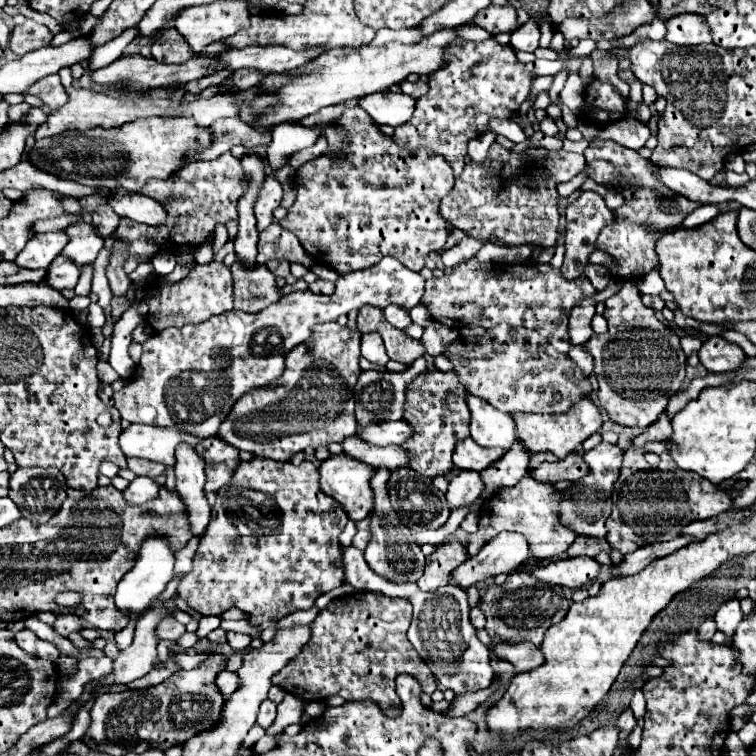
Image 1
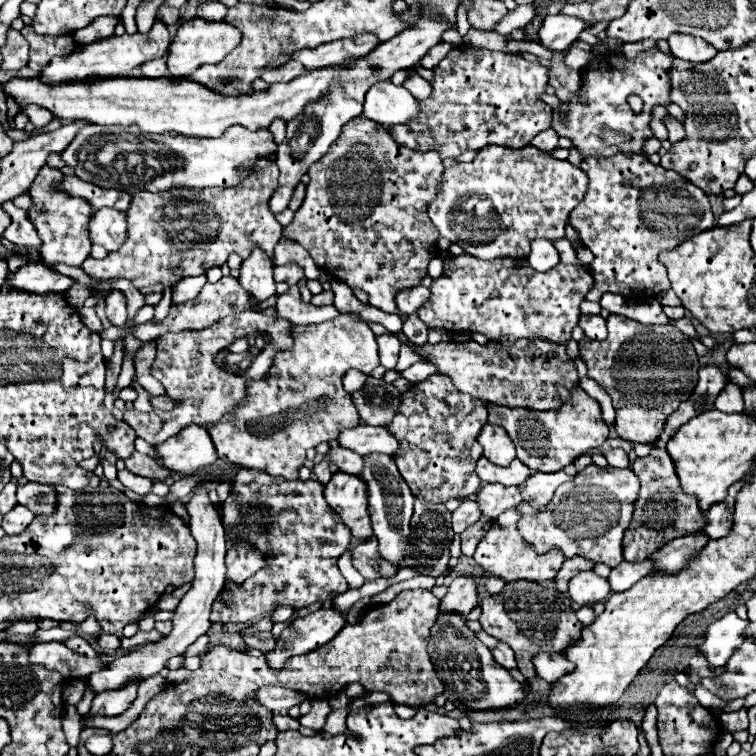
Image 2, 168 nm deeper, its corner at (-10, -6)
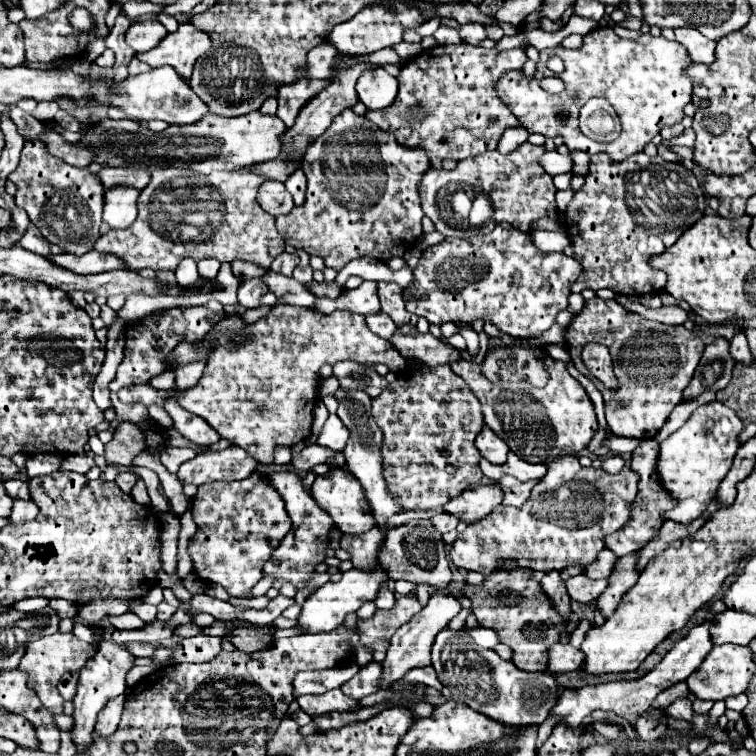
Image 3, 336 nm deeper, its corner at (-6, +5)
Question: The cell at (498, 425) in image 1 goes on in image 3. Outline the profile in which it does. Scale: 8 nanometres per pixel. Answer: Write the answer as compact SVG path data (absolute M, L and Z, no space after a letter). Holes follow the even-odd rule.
M484 425L482 431L476 437L476 447L482 453L482 457L486 457L490 463L502 465L506 461L508 455L508 445L488 427Z

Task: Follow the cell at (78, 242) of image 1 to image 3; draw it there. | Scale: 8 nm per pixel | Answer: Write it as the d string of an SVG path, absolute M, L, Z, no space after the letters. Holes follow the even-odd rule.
M120 185L118 189L106 191L104 193L104 223L108 223L110 229L126 229L128 225L132 225L136 219L136 199L138 199L138 191L128 185Z

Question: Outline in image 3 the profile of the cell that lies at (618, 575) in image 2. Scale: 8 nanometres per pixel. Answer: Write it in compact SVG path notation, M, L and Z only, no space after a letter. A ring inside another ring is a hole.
M606 547L606 549L602 549L602 553L598 553L596 561L590 563L590 565L584 569L584 573L586 573L590 579L608 579L608 577L612 575L612 571L614 571L616 561L618 561L618 557Z

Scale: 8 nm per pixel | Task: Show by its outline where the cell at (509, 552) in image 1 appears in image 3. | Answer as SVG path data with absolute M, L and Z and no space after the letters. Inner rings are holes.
M434 591L430 595L430 601L426 603L426 607L414 615L406 625L402 625L394 637L390 639L390 649L388 649L388 655L386 659L382 661L382 667L384 667L384 675L380 679L380 687L382 689L390 689L390 685L398 679L404 677L406 671L414 669L414 667L426 667L430 665L430 647L434 643L434 637L440 629L444 629L448 625L448 621L452 617L456 617L460 613L460 601L456 595L452 593L444 593L444 591Z

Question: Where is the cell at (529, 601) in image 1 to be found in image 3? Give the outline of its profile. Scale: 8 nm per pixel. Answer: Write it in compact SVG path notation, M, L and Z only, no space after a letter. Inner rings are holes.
M528 569L514 571L494 571L480 585L466 585L464 595L472 601L472 613L480 621L482 627L496 629L500 641L514 651L514 665L522 671L546 671L546 649L552 643L562 641L562 637L570 637L578 627L578 613L572 611L568 619L564 619L550 597L536 587L530 591L528 587L538 583Z

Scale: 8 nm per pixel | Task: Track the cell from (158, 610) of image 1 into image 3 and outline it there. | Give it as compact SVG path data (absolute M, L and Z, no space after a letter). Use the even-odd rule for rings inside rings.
M126 695L112 697L112 699L104 705L104 709L98 713L98 733L100 733L102 737L108 737L108 735L114 733L114 729L118 727L124 701L126 701Z

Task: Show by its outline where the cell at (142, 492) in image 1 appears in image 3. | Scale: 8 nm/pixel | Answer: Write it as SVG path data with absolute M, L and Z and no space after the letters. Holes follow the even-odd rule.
M228 447L220 453L200 453L194 459L186 461L178 469L180 483L192 483L202 485L210 481L236 481L250 477L256 469L256 461L242 453L242 449Z

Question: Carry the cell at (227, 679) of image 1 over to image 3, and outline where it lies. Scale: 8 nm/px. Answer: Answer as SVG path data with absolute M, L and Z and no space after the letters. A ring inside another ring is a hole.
M352 661L350 665L340 665L338 669L298 673L293 680L294 695L300 697L308 693L326 693L330 689L340 687L348 679L352 679L356 671L358 671L358 665Z

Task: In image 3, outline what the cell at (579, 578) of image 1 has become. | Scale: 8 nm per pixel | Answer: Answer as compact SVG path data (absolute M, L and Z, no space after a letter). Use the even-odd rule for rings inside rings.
M584 573L574 575L566 581L566 589L568 589L570 597L574 601L578 601L580 605L590 605L592 601L596 601L600 597L600 593L606 589L606 585L608 585L608 579L592 581Z

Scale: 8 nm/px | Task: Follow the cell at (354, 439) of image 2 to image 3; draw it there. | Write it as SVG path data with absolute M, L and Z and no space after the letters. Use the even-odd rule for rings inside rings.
M330 415L326 419L326 423L322 427L322 433L316 439L316 443L326 445L326 447L330 447L334 451L342 451L344 445L346 445L346 441L348 441L348 437L350 437L350 431L342 425L340 417L338 415Z

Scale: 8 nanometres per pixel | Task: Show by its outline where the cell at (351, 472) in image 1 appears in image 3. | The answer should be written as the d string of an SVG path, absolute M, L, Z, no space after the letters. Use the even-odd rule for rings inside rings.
M332 467L326 475L316 477L310 493L312 493L314 501L318 501L318 505L322 505L322 509L326 509L334 517L334 525L342 533L360 535L360 533L366 533L374 527L374 517L370 517L370 507L366 505L366 497L362 493L362 487L350 471L346 471L342 467Z

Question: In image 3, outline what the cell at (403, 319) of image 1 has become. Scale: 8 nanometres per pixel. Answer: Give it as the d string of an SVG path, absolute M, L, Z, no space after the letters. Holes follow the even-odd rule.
M364 281L356 289L342 289L336 299L320 297L314 305L322 313L332 313L334 309L346 309L358 315L372 315L380 311L380 301L376 293L376 281Z

